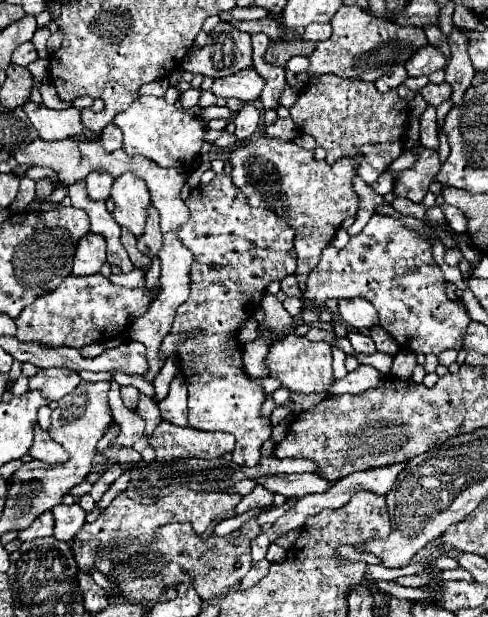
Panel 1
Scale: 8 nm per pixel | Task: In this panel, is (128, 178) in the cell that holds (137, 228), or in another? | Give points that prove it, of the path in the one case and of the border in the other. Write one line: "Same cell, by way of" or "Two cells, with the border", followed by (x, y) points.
Same cell, by way of (137, 204)

